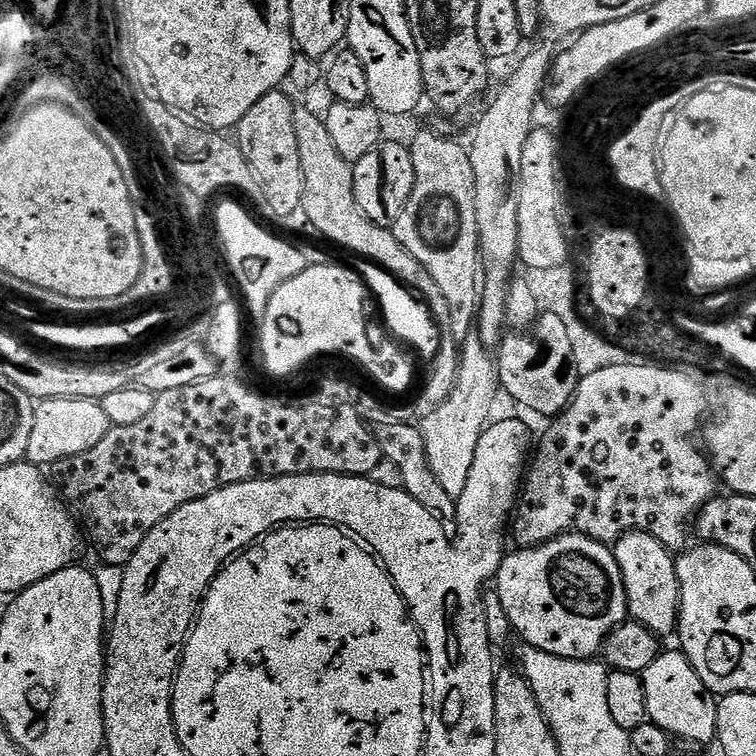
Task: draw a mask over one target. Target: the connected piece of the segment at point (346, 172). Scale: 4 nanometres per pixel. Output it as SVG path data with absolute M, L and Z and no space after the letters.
M303 106L297 107L294 114L294 135L298 137L298 154L302 158L302 216L305 216L322 235L333 240L340 248L349 248L376 264L381 264L388 272L393 272L404 284L409 284L416 292L424 295L423 303L427 311L438 319L449 319L450 305L442 298L438 282L426 274L424 267L418 263L398 242L391 227L381 226L366 218L354 198L353 165L334 146L330 130L326 130L324 118L315 117Z

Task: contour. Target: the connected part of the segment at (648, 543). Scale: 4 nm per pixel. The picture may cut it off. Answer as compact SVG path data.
M626 532L614 545L618 570L622 570L622 578L626 586L626 602L628 614L633 620L637 620L646 630L650 630L658 638L665 638L677 631L680 622L680 587L678 586L678 574L673 553L665 548L658 538L654 538L645 532Z

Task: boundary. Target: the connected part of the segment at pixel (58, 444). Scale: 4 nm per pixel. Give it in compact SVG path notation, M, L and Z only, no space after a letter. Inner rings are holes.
M59 396L53 400L41 400L36 404L34 426L30 429L27 463L51 466L62 458L82 454L98 446L98 442L106 438L109 427L106 410L102 410L99 400L87 400L77 396Z

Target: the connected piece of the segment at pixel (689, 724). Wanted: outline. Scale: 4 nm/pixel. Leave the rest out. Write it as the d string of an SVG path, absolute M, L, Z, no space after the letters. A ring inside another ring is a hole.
M679 650L661 651L654 662L642 673L644 689L646 690L646 710L648 720L673 737L681 736L684 740L693 740L696 744L713 743L716 740L717 697L698 678L694 666Z

